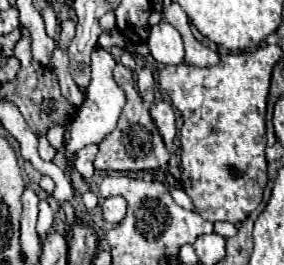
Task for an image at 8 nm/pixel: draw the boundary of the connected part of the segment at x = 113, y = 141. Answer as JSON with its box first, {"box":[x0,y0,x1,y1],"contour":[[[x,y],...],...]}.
{"box":[75,63,169,179],"contour":[[[121,63],[115,67],[115,81],[121,85],[121,89],[127,95],[127,103],[121,111],[119,123],[115,127],[113,133],[109,133],[101,143],[99,143],[99,153],[97,145],[89,145],[85,149],[81,149],[75,157],[75,167],[79,173],[83,173],[85,179],[89,179],[89,175],[94,173],[95,169],[103,169],[103,171],[139,171],[139,169],[159,169],[163,165],[167,165],[169,161],[169,151],[163,143],[163,137],[157,129],[157,125],[153,123],[151,115],[149,115],[149,103],[145,103],[135,87],[135,79],[133,79],[133,71],[129,71],[127,67],[123,67]]]}

